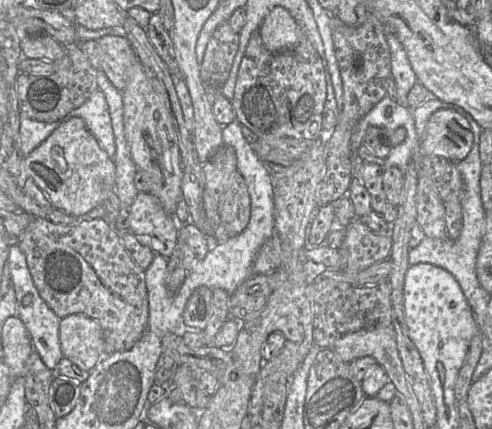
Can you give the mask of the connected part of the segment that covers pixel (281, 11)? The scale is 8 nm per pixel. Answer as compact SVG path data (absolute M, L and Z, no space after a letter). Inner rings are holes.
M282 6L274 7L259 27L265 47L272 52L293 48L300 40L300 28L289 11Z

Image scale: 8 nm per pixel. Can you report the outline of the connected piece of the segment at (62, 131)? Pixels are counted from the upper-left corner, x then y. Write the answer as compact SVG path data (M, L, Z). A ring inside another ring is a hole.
M71 117L61 123L38 147L24 157L21 163L21 180L29 177L34 180L40 189L42 189L51 201L53 207L60 209L70 215L80 216L90 212L98 206L101 206L112 190L116 189L115 163L113 158L109 157L106 151L101 147L97 139L87 128L84 120L80 117Z

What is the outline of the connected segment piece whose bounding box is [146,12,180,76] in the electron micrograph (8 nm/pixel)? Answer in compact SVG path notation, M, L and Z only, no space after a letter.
M158 12L151 13L146 32L153 47L172 75L180 76L173 41L169 32L165 29Z

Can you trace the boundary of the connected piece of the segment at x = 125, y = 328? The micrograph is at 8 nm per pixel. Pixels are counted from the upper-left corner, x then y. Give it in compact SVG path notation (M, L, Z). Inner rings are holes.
M32 217L18 246L26 257L36 289L59 318L83 314L95 319L103 329L107 346L115 351L129 350L141 338L147 329L149 316L145 270L131 259L123 246L121 233L105 218L64 225Z

